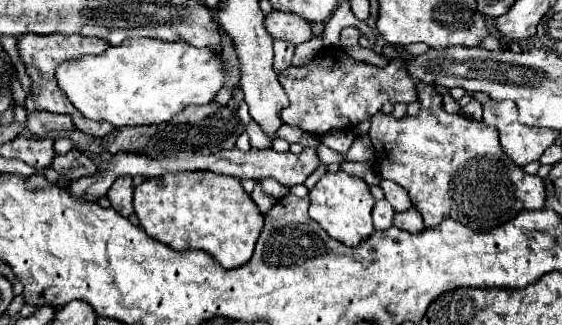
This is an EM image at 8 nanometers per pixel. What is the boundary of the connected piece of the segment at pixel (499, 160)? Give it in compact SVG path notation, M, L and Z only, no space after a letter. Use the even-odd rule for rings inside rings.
M418 83L418 101L422 105L416 117L394 119L376 113L370 121L370 141L376 151L376 163L382 179L402 185L422 213L426 227L440 225L444 219L456 219L470 229L492 229L512 219L522 209L542 209L546 203L544 181L528 175L500 149L498 129L464 115L450 115L442 107L442 97L434 85Z

